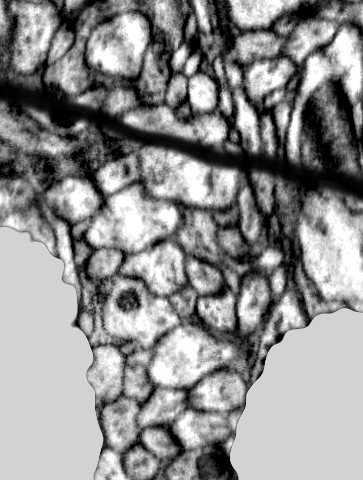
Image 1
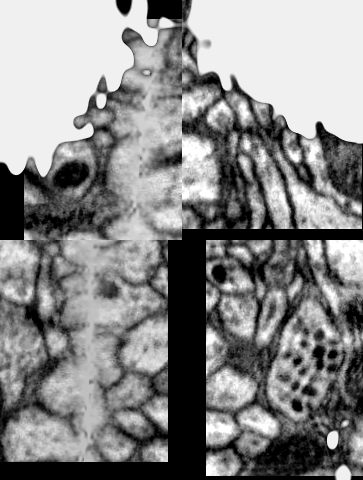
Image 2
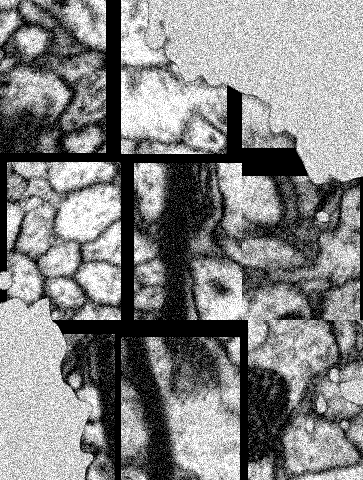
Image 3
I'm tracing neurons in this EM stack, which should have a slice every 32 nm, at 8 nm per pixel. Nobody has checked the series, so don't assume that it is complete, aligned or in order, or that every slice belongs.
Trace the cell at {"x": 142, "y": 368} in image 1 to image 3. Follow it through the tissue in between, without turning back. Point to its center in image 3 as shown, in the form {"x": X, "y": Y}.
{"x": 37, "y": 238}

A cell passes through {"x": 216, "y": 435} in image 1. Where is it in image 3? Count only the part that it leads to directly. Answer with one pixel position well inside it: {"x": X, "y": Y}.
{"x": 107, "y": 284}

